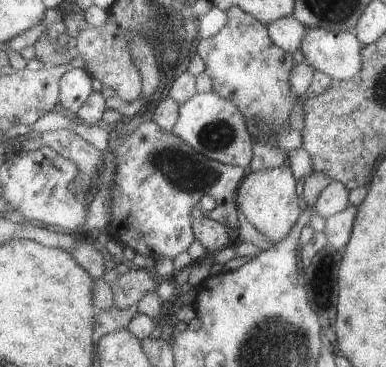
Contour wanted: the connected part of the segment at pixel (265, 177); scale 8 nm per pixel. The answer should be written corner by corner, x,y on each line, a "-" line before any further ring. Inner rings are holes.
287,163
256,173
248,172
239,187
237,203
249,223
273,243
284,241
288,237
303,211
300,195
296,191
296,177
292,175
292,169

